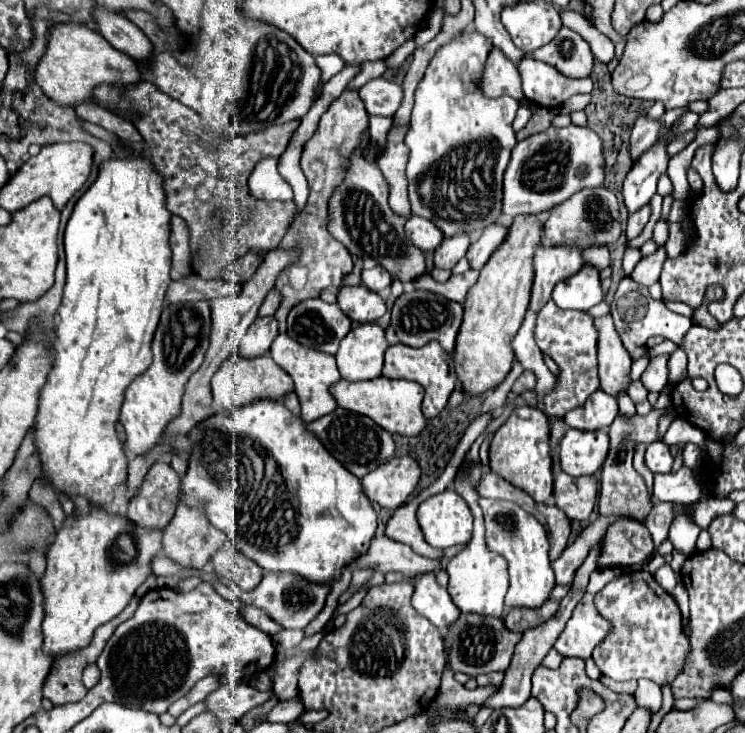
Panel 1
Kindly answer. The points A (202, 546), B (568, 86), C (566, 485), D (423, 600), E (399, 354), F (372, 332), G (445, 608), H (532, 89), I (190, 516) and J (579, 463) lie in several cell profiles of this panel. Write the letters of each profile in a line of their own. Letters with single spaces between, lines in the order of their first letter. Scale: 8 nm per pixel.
A I
B H
C
D G
E
F
J

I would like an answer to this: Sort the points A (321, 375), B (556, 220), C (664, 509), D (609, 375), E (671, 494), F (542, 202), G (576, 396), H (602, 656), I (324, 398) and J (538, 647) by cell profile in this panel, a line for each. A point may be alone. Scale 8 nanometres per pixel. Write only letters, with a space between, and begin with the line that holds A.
A I
B
C
D
E
F
G
H
J

